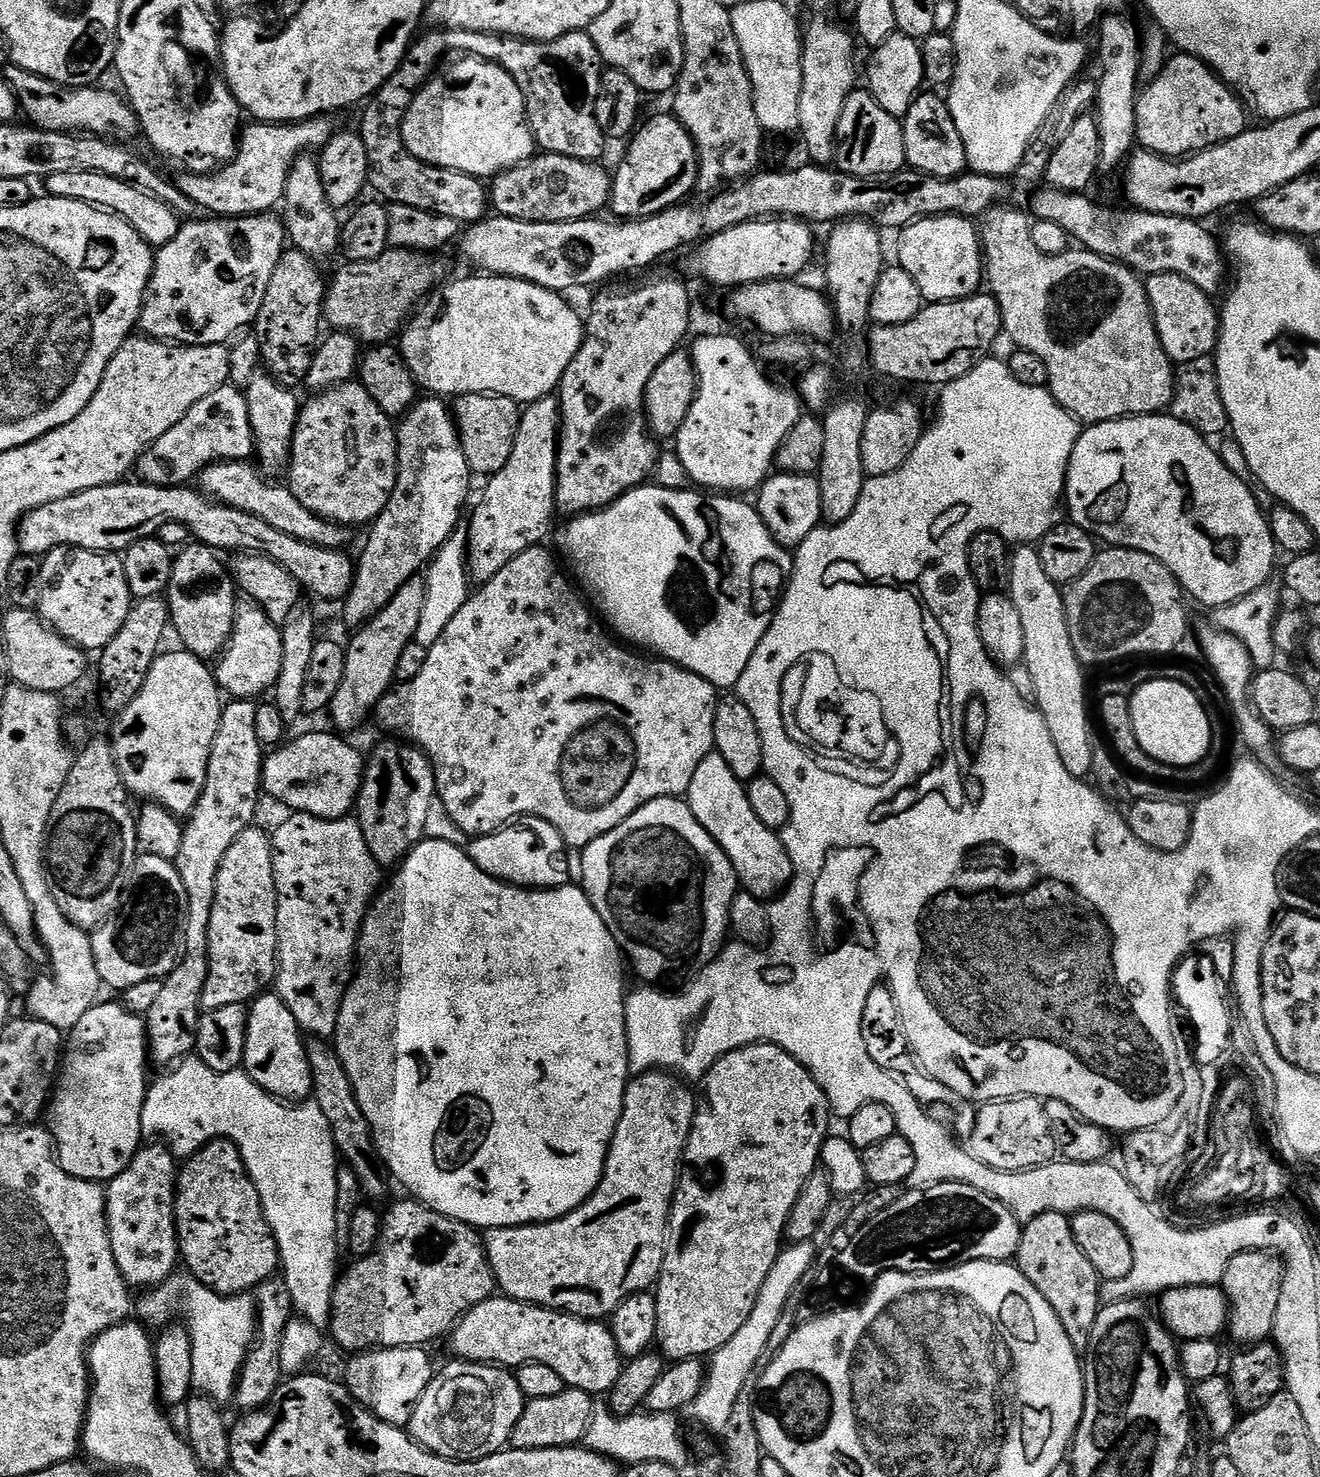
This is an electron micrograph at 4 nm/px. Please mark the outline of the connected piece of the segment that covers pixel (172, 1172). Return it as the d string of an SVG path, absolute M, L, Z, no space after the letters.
M148 1142L136 1151L122 1174L107 1181L104 1197L110 1250L114 1250L114 1262L118 1262L118 1270L129 1289L158 1288L177 1271L181 1259L180 1235L176 1233L177 1175L178 1160L168 1145Z

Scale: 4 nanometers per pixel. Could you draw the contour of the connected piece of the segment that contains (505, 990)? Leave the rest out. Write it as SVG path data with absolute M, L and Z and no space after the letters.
M425 838L425 839L423 839L423 840L421 840L421 841L420 841L420 843L419 843L419 844L415 844L415 846L413 846L413 848L412 848L412 849L411 849L411 850L410 850L410 851L408 851L408 854L407 854L407 856L405 856L405 857L404 857L404 859L403 859L403 860L401 860L401 861L400 861L400 863L399 863L399 865L398 865L398 867L397 867L397 868L396 868L396 869L395 869L395 872L394 872L394 875L396 875L396 877L394 877L394 878L393 878L393 880L392 880L392 881L390 881L390 882L389 882L389 884L388 884L388 889L386 889L386 888L387 888L387 884L386 884L386 887L385 887L385 888L384 888L384 889L383 889L383 891L381 891L381 892L380 892L380 893L379 893L379 895L377 895L377 897L376 897L376 899L375 899L375 901L374 901L374 903L373 903L373 905L372 905L372 907L371 907L371 908L369 908L369 909L368 909L368 915L367 915L367 916L365 916L365 918L364 918L364 925L363 925L363 926L362 926L362 927L361 927L361 928L360 928L360 939L359 939L359 941L358 941L358 960L359 960L359 963L360 963L360 960L361 960L361 962L362 962L362 963L364 963L364 973L362 973L362 974L361 974L361 976L360 976L360 977L358 977L358 978L357 978L357 980L356 980L356 981L354 981L354 982L353 982L353 984L352 984L352 981L351 981L351 983L349 983L349 984L348 984L348 985L347 985L347 987L345 987L345 989L344 989L344 1001L343 1001L343 1002L341 1002L341 1003L340 1003L340 1013L339 1013L339 1014L338 1014L338 1026L337 1026L337 1027L336 1027L336 1034L335 1034L335 1037L334 1037L334 1047L335 1047L335 1049L336 1049L336 1054L337 1054L337 1056L339 1056L339 1058L340 1058L340 1061L341 1061L341 1062L342 1062L342 1066L343 1066L343 1067L344 1067L344 1069L345 1069L345 1070L346 1070L346 1074L347 1074L347 1075L348 1075L348 1077L349 1077L349 1078L350 1078L350 1082L351 1082L351 1083L352 1083L352 1089L353 1089L353 1090L354 1090L354 1094L355 1094L355 1095L356 1095L356 1097L357 1097L357 1098L358 1098L358 1106L362 1106L362 1114L366 1114L366 1122L370 1122L370 1130L371 1130L371 1131L372 1131L372 1137L373 1137L373 1138L374 1138L374 1142L375 1142L375 1143L376 1143L376 1149L378 1149L378 1151L380 1151L380 1158L381 1158L381 1160L383 1160L383 1162L384 1162L384 1166L385 1166L385 1169L387 1169L387 1171L388 1171L388 1172L389 1172L389 1173L390 1173L390 1176L391 1176L391 1179L392 1179L392 1180L393 1180L393 1181L395 1181L395 1183L396 1183L396 1180L397 1180L397 1182L398 1182L398 1183L400 1183L400 1184L401 1184L401 1186L402 1186L402 1187L404 1187L404 1188L405 1188L405 1190L406 1190L406 1191L408 1191L408 1192L405 1192L405 1193L407 1193L407 1195L408 1195L408 1196L409 1196L409 1197L411 1197L411 1199L413 1199L413 1200L418 1200L418 1201L420 1201L420 1203L422 1203L422 1204L424 1204L424 1205L425 1205L425 1206L427 1206L427 1208L429 1208L429 1209L430 1209L430 1210L434 1210L434 1211L435 1211L435 1212L437 1212L437 1213L438 1213L438 1214L442 1214L442 1215L443 1215L443 1216L445 1216L445 1217L446 1217L446 1218L454 1218L454 1219L455 1219L455 1220L457 1220L457 1221L458 1221L458 1222L462 1222L462 1223L463 1223L463 1224L469 1224L469 1225L470 1225L470 1226L471 1226L471 1227L472 1227L472 1228L474 1228L474 1229L477 1229L477 1230L487 1230L487 1229L489 1229L489 1228L513 1228L513 1227L514 1227L514 1226L518 1226L518 1225L519 1225L519 1224L543 1224L543 1223L544 1223L544 1221L545 1221L545 1220L559 1220L559 1219L560 1219L560 1217L561 1217L561 1216L565 1216L565 1214L567 1214L567 1212L572 1212L572 1211L573 1211L573 1210L575 1210L575 1209L576 1209L576 1208L577 1208L577 1207L578 1207L578 1206L579 1206L579 1205L580 1205L580 1204L581 1204L581 1203L582 1203L582 1202L586 1202L586 1201L587 1201L587 1200L588 1200L588 1199L590 1199L590 1198L591 1198L591 1196L592 1196L592 1195L593 1195L593 1194L594 1194L594 1190L595 1190L595 1189L596 1189L596 1187L598 1187L598 1185L600 1185L600 1180L601 1180L601 1179L602 1179L602 1177L604 1177L604 1167L605 1167L605 1166L606 1166L606 1158L607 1158L607 1157L608 1157L608 1148L609 1148L609 1146L611 1146L611 1144L612 1144L612 1139L613 1139L613 1138L614 1138L614 1130L615 1130L615 1129L616 1129L616 1127L617 1127L617 1126L618 1126L618 1122L619 1122L619 1121L620 1121L620 1119L621 1119L621 1118L622 1118L622 1110L623 1110L623 1109L624 1109L624 1095L625 1095L625 1094L626 1094L626 1090L627 1090L627 1089L628 1089L628 1081L629 1081L629 1079L630 1079L630 1069L629 1069L629 1066L628 1066L628 1027L627 1027L627 1026L626 1026L626 1014L625 1014L625 1013L624 1013L624 1006L625 1006L625 1003L626 1003L626 991L625 991L625 992L624 992L624 968L625 968L625 972L626 972L626 961L625 961L625 959L624 959L624 957L623 957L623 955L622 955L622 953L621 953L621 950L620 950L620 947L619 947L619 946L618 946L618 942L617 942L617 941L616 941L616 939L615 939L615 938L614 938L614 934L610 934L610 930L609 930L609 929L608 929L608 927L607 927L607 926L606 926L606 922L602 922L602 918L601 918L601 917L600 917L600 915L599 915L599 914L598 914L598 910L594 910L594 906L593 906L593 905L592 905L592 903L591 903L591 902L590 902L590 898L589 898L589 897L588 897L588 896L587 896L587 895L586 895L586 893L585 893L585 892L584 892L584 890L583 890L583 887L580 887L580 886L577 886L577 885L576 885L576 888L575 888L575 886L574 886L574 885L575 885L575 883L572 883L572 882L569 882L569 883L566 883L566 884L564 884L564 885L562 885L562 886L561 886L561 887L560 887L560 888L552 888L552 889L542 889L542 888L538 888L538 889L535 889L535 890L533 890L533 889L531 889L531 888L521 888L521 887L516 887L516 886L515 886L515 885L513 885L513 884L508 884L508 883L504 883L504 882L503 882L503 881L501 881L501 880L496 880L496 879L495 879L495 878L494 878L494 877L490 877L490 876L487 876L487 875L486 875L486 874L485 874L485 873L484 873L484 872L483 872L483 870L481 870L481 869L479 869L479 868L478 868L478 866L476 866L476 865L475 865L475 863L474 863L474 862L473 862L473 861L472 861L472 860L471 860L471 858L470 858L470 856L469 856L469 855L468 855L468 853L467 853L467 851L465 851L465 849L464 849L464 848L463 848L463 847L461 847L461 846L458 846L458 845L452 845L452 844L451 844L451 843L450 843L450 842L446 842L446 841L438 841L438 840L432 840L432 839L429 839L429 838Z

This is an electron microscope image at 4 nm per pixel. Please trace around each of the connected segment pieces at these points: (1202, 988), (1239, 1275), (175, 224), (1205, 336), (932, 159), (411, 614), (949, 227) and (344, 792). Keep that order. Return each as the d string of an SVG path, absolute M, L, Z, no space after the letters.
M1191 953L1177 964L1173 972L1171 989L1175 1001L1184 1008L1195 1032L1197 1048L1194 1048L1196 1062L1204 1068L1216 1066L1231 1047L1233 1017L1224 996L1224 986L1215 962L1204 954Z
M1268 1250L1239 1252L1224 1266L1222 1287L1228 1299L1230 1315L1227 1331L1240 1346L1263 1344L1276 1331L1278 1298L1282 1298L1284 1261Z
M69 170L66 174L50 174L46 178L46 184L48 184L46 192L49 196L70 198L74 202L103 208L114 213L115 216L120 216L127 224L134 226L134 230L138 230L141 238L156 250L166 246L166 242L170 242L170 238L174 238L174 234L178 234L182 223L181 217L177 216L173 208L166 202L130 186L118 178L110 178L110 174L91 172L90 170Z
M1154 274L1144 280L1144 289L1150 302L1154 326L1162 342L1162 350L1173 365L1191 362L1203 356L1212 356L1220 341L1220 313L1213 297L1207 296L1194 282L1186 282L1178 274Z
M940 94L932 95L936 96L917 95L902 117L906 164L913 172L949 180L964 175L968 168L966 146L962 146L962 138L958 134L958 126L954 126L947 99Z
M413 578L390 598L390 602L377 616L373 616L352 641L347 641L344 657L346 672L342 678L342 686L338 686L338 694L334 694L330 715L331 727L337 733L349 734L364 719L373 715L376 703L393 687L396 680L398 657L402 650L416 639L418 621L422 618L424 605L424 581Z
M928 216L924 220L916 220L912 224L908 224L899 233L900 241L896 244L896 256L899 267L906 270L906 274L910 274L910 278L914 278L914 282L918 282L918 290L922 290L925 301L941 304L947 300L961 300L967 296L977 295L982 288L982 273L984 272L984 262L982 259L982 249L980 247L980 238L978 235L978 228L975 223L967 216Z
M308 732L297 740L289 739L275 750L269 751L264 758L262 788L267 795L269 792L274 799L281 800L292 812L308 812L323 820L338 820L353 811L356 797L360 794L360 784L364 781L366 760L344 741L347 739L343 735L328 732Z

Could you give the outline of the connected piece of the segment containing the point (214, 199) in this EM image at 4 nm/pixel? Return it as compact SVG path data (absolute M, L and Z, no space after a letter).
M314 116L295 124L249 123L249 128L245 127L239 133L235 160L207 174L181 175L178 183L182 194L193 200L197 209L204 211L205 208L208 211L205 213L216 218L271 213L272 207L275 204L277 207L283 201L286 178L293 162L302 153L308 154L323 148L325 142L332 137L334 125L328 120L331 119Z

